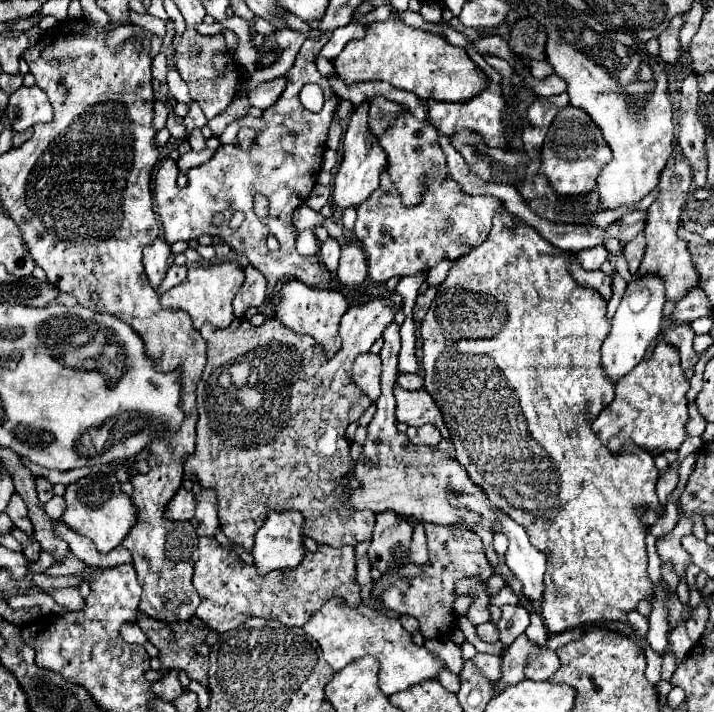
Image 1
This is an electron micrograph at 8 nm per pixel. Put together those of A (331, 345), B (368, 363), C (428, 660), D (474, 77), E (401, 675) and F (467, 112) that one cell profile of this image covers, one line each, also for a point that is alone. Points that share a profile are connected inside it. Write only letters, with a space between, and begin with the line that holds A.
A
B
C E
D
F

